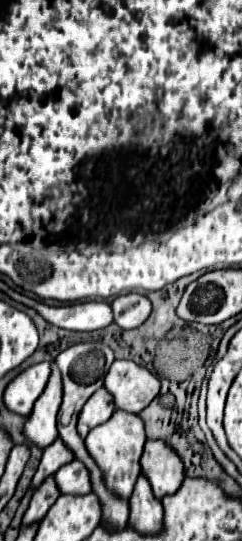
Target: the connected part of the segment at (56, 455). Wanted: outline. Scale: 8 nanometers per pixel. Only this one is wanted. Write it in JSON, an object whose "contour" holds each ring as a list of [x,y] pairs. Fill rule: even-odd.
{"contour":[[[55,438],[55,442],[43,450],[41,464],[33,476],[33,488],[37,488],[37,484],[41,484],[47,476],[55,474],[61,466],[65,466],[67,462],[73,462],[73,460],[75,460],[73,452],[63,444],[61,438]]]}

